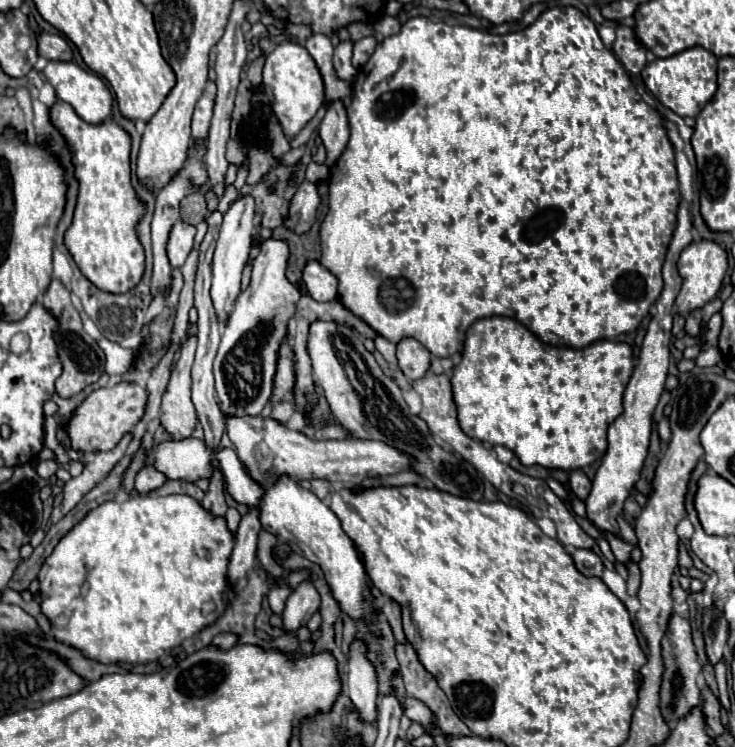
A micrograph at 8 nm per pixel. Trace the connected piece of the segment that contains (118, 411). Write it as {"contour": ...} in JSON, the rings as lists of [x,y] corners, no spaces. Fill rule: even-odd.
{"contour":[[[122,381],[114,387],[92,391],[82,401],[82,405],[70,415],[70,419],[60,427],[64,427],[68,431],[74,451],[84,451],[84,453],[110,451],[128,433],[128,429],[140,421],[140,417],[144,415],[144,405],[146,405],[144,389],[134,383]]]}

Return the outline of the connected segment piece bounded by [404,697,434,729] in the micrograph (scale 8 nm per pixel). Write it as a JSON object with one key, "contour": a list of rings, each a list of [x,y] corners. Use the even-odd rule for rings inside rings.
{"contour":[[[406,697],[406,699],[404,699],[404,709],[406,709],[406,715],[408,715],[412,721],[424,725],[426,729],[428,729],[428,725],[430,725],[432,719],[434,719],[434,715],[430,713],[430,709],[424,707],[424,703],[420,703],[420,701],[414,699],[414,697]]]}

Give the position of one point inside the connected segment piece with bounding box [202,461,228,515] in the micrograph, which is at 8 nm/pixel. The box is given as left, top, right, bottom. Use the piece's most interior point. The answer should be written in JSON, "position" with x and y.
{"position":[215,500]}

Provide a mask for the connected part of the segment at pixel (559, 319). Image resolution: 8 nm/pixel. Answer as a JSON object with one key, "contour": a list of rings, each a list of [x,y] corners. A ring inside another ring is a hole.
{"contour":[[[550,7],[532,25],[508,35],[492,35],[426,17],[408,19],[400,33],[378,43],[368,63],[358,71],[347,115],[350,141],[336,161],[334,173],[330,173],[328,215],[320,225],[320,263],[340,281],[338,301],[388,341],[398,343],[412,337],[434,357],[452,357],[462,351],[466,329],[474,321],[502,315],[526,323],[544,343],[586,347],[598,339],[614,339],[620,333],[636,331],[662,293],[660,271],[680,205],[674,147],[662,117],[640,101],[624,65],[604,47],[594,23],[577,8]],[[408,55],[412,55],[412,67],[400,67]]]}

